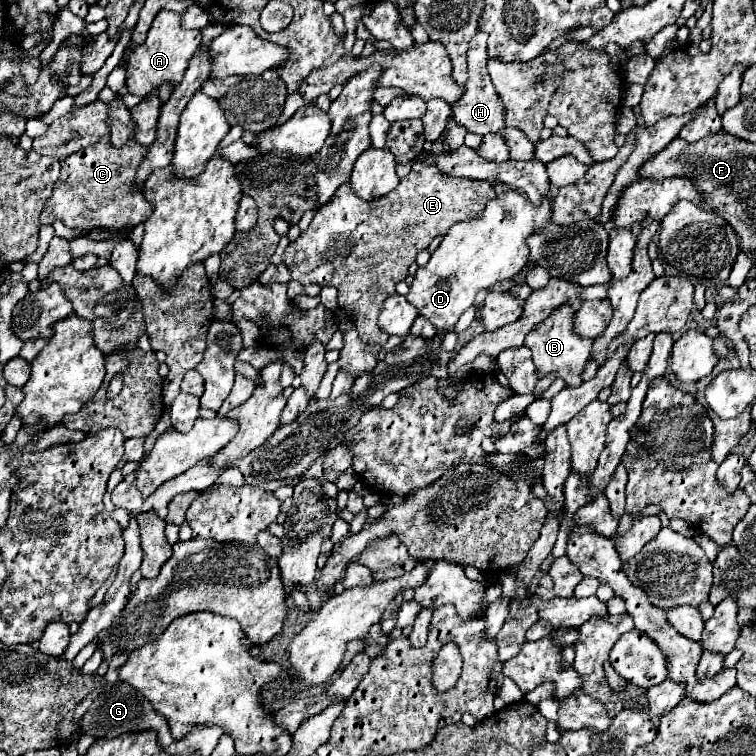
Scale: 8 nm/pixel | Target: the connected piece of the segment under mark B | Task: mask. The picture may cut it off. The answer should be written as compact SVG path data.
M569 307L557 309L557 313L549 317L549 321L543 321L525 339L525 347L529 347L533 353L533 363L537 367L539 379L543 379L549 373L555 373L559 379L565 381L567 387L579 387L583 383L581 373L585 363L589 361L591 343L593 343L591 339L581 339L577 337L577 333L573 333L573 311L569 311Z

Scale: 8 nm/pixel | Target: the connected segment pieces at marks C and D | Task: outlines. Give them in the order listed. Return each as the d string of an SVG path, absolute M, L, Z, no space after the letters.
M105 139L97 145L69 155L61 163L61 177L57 181L57 187L53 187L53 197L45 203L45 209L39 217L41 225L53 225L55 221L63 221L67 227L87 231L97 227L133 229L141 221L147 221L155 205L145 199L143 191L137 191L137 195L133 193L137 167L147 153L149 147L135 141L133 145L125 145L125 149L115 149L109 139Z
M519 191L497 195L487 203L481 217L453 225L453 229L443 237L443 243L431 255L429 263L417 269L411 291L407 293L409 303L413 303L419 309L419 315L427 317L439 331L453 327L461 313L473 305L475 295L481 289L487 289L501 279L515 277L527 265L529 247L525 245L525 237L529 237L533 229L543 227L549 217L549 199L535 207Z

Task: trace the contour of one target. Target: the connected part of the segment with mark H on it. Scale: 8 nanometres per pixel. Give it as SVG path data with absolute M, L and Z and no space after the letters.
M477 31L477 35L469 41L469 51L467 51L467 57L469 57L469 79L467 79L467 91L465 95L461 97L461 101L457 101L453 107L451 107L451 115L455 119L457 125L465 127L469 133L477 133L477 135L489 135L489 133L497 133L499 129L503 129L505 125L505 113L503 113L503 105L497 97L497 91L489 79L489 73L487 73L487 37L485 33Z

